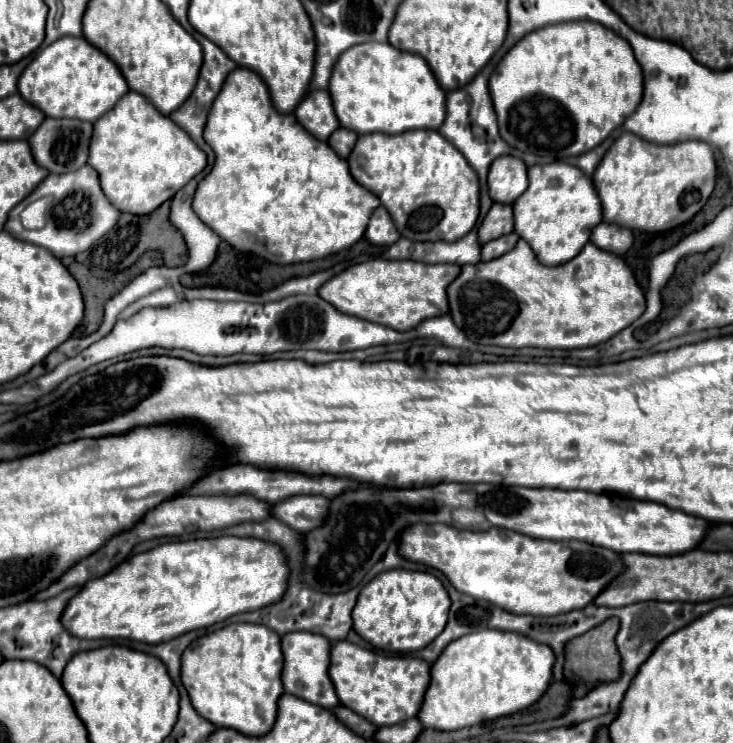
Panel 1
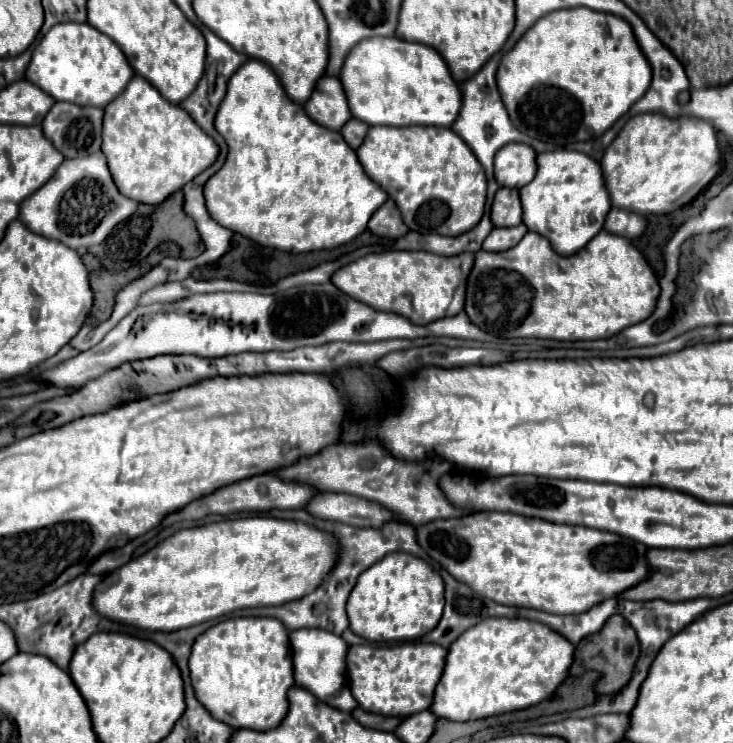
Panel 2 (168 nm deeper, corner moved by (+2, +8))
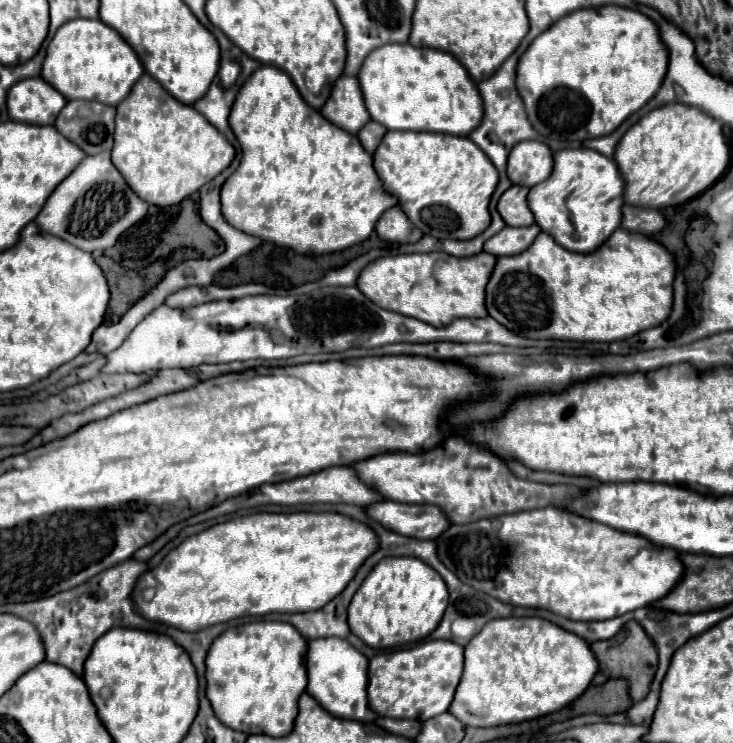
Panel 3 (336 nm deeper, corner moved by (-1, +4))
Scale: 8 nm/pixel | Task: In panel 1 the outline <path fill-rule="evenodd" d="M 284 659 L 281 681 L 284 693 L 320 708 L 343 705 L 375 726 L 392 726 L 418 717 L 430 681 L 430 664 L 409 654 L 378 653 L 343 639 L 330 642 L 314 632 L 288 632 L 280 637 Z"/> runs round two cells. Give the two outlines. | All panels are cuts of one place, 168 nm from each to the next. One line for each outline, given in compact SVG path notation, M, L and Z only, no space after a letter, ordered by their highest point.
M296 631L281 635L280 645L284 659L281 673L284 693L292 694L296 698L319 705L320 708L327 708L327 710L334 705L340 705L335 688L328 676L332 642L314 632Z
M343 639L332 643L328 676L340 705L375 726L392 726L418 717L430 681L430 664L409 654L380 654Z

